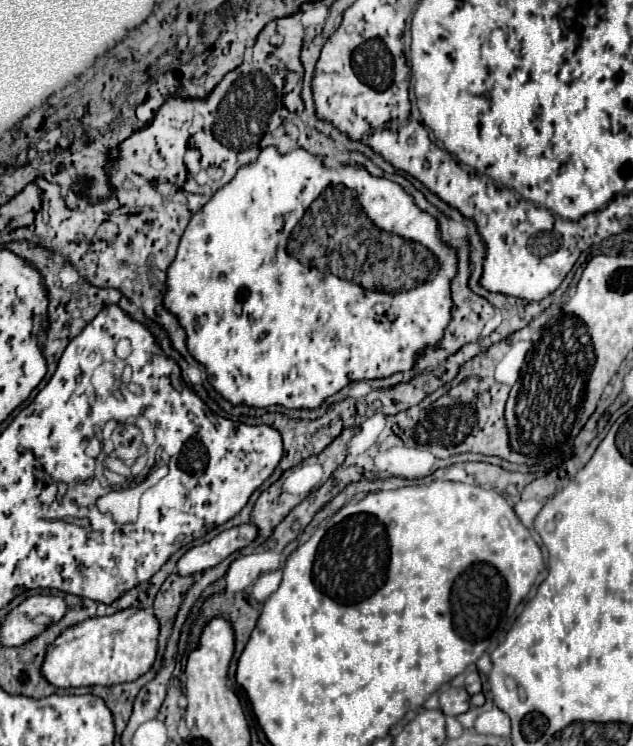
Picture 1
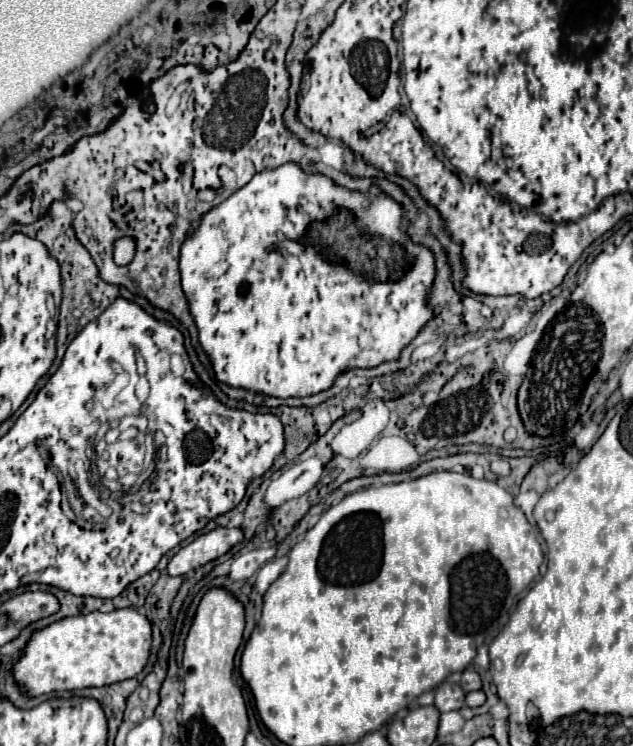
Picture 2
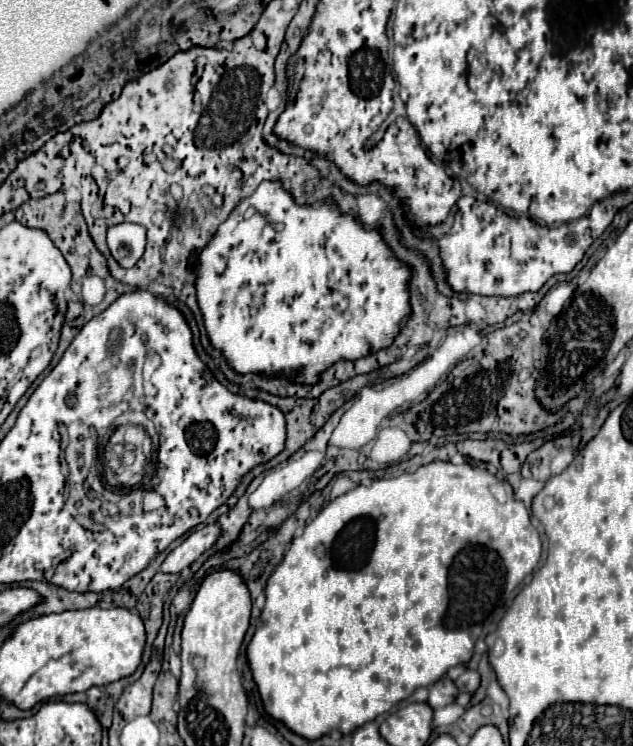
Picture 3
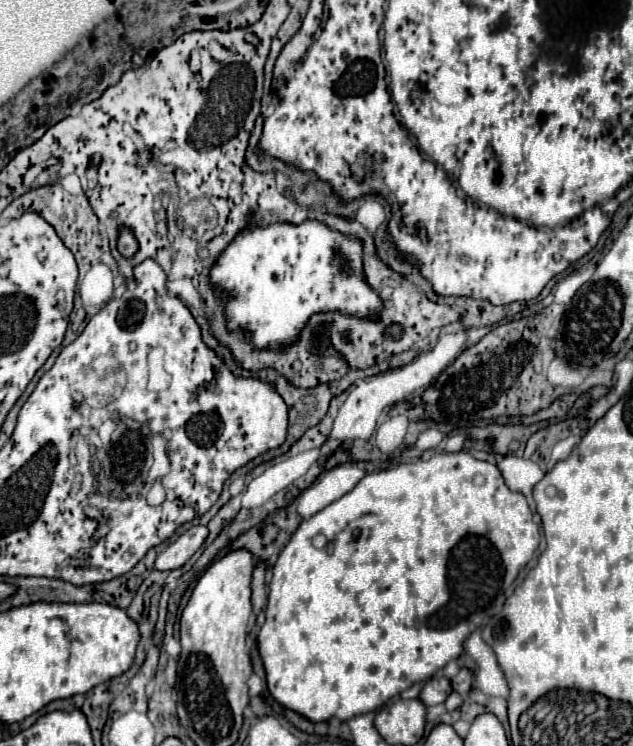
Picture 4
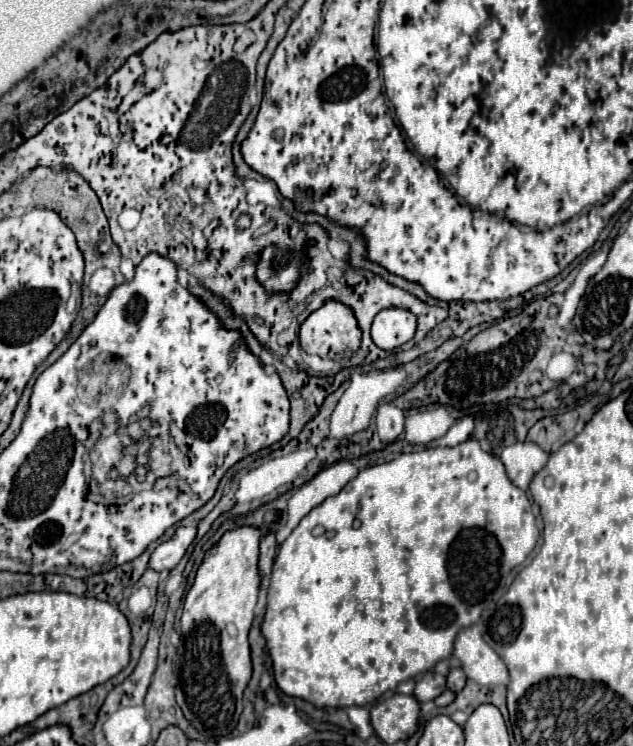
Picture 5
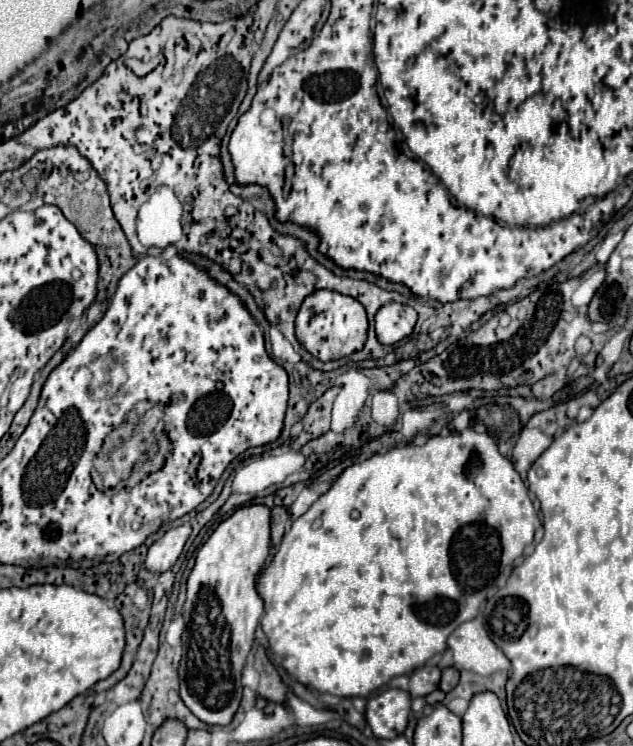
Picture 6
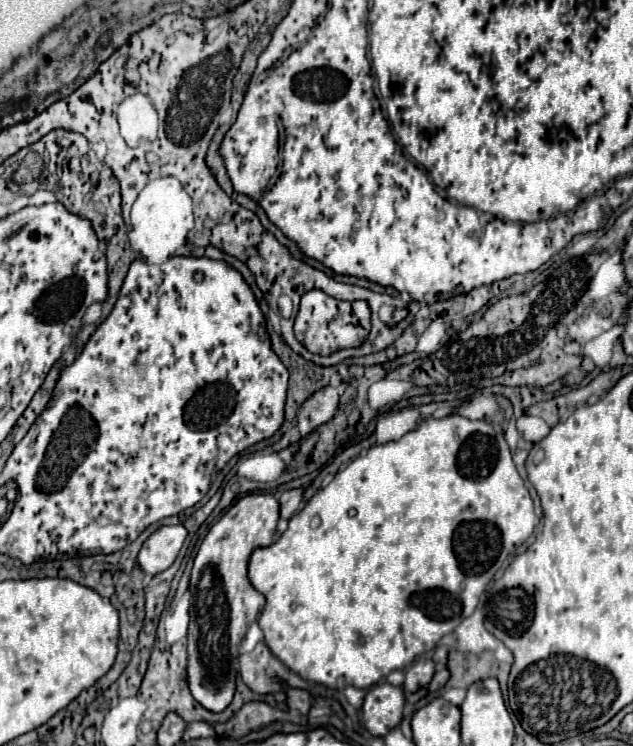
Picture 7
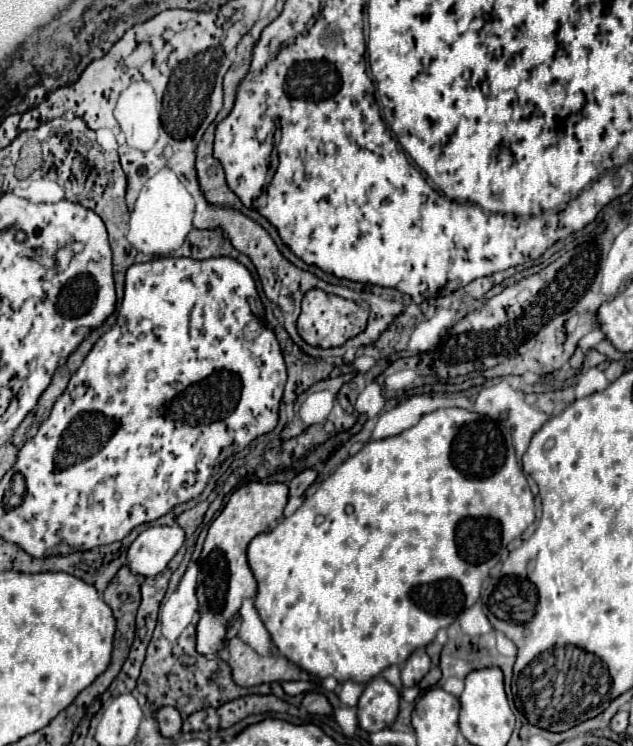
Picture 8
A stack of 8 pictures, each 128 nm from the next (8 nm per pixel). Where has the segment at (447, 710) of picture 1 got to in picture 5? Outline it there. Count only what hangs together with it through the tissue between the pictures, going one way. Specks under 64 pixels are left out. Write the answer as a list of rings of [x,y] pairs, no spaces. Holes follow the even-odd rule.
[[[430,670],[416,682],[414,698],[418,702],[430,702],[430,700],[438,698],[444,690],[446,690],[446,678],[442,674]]]

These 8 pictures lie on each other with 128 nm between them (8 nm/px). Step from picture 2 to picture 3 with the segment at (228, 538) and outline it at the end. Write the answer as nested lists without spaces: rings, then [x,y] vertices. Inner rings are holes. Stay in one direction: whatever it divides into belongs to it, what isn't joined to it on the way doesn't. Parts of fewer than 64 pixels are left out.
[[[208,524],[202,530],[194,530],[180,546],[176,546],[162,564],[162,572],[178,574],[188,568],[194,560],[198,560],[208,548],[216,544],[222,530],[218,524]]]

